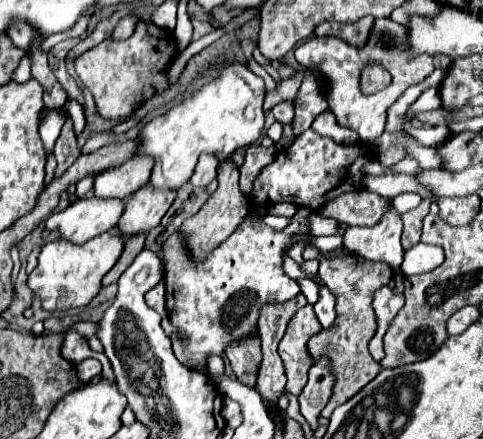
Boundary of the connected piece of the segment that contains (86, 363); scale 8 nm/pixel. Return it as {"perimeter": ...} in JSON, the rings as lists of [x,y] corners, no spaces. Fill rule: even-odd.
{"perimeter":[[[84,359],[80,365],[76,365],[76,371],[78,371],[78,379],[82,383],[88,383],[92,381],[96,375],[102,373],[102,365],[98,359]]]}

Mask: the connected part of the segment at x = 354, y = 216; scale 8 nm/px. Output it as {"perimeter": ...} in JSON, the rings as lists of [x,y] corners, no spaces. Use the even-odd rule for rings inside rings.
{"perimeter":[[[370,191],[344,193],[332,203],[324,203],[316,212],[346,225],[374,225],[386,211],[386,201]]]}

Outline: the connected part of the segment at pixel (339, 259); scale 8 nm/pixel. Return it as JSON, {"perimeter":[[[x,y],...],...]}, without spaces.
{"perimeter":[[[308,243],[304,247],[304,257],[316,259],[320,263],[318,275],[324,279],[328,289],[336,295],[336,325],[334,329],[322,329],[318,335],[314,335],[308,341],[308,349],[312,359],[316,361],[320,355],[328,355],[332,369],[336,373],[336,385],[334,385],[334,395],[328,401],[328,405],[322,411],[322,417],[330,417],[332,411],[352,399],[364,385],[368,385],[378,373],[380,373],[380,363],[374,363],[374,359],[368,353],[368,341],[376,333],[376,321],[374,321],[374,309],[370,309],[370,301],[376,289],[384,287],[392,279],[392,269],[386,263],[376,263],[368,261],[364,257],[346,253],[346,255],[336,255],[336,257],[324,257],[322,251]]]}

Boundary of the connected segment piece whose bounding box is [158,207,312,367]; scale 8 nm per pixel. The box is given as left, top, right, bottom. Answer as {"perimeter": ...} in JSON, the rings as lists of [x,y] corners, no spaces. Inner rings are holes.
{"perimeter":[[[250,207],[250,213],[244,217],[238,229],[234,229],[226,241],[212,249],[204,261],[194,261],[190,257],[184,245],[186,237],[180,231],[172,233],[164,241],[158,255],[166,267],[164,283],[168,317],[178,331],[188,335],[186,345],[172,341],[174,353],[184,365],[206,365],[208,355],[222,355],[226,345],[258,329],[258,309],[266,305],[266,301],[288,301],[300,293],[298,281],[290,279],[282,265],[284,253],[310,233],[308,217],[312,215],[312,209],[300,207],[292,217],[292,223],[282,231],[274,231],[264,223],[262,217],[266,213],[268,211],[264,207]]]}

